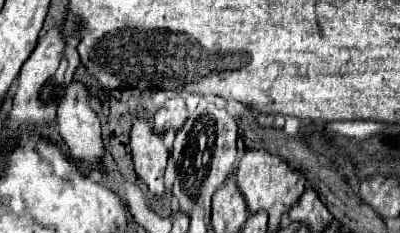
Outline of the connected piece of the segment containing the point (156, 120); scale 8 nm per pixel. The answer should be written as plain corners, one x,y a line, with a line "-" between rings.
175,96
171,100
167,100
153,116
153,126
159,134
163,134
169,128
179,130
183,126
183,122
187,120
187,104
183,100
183,96

